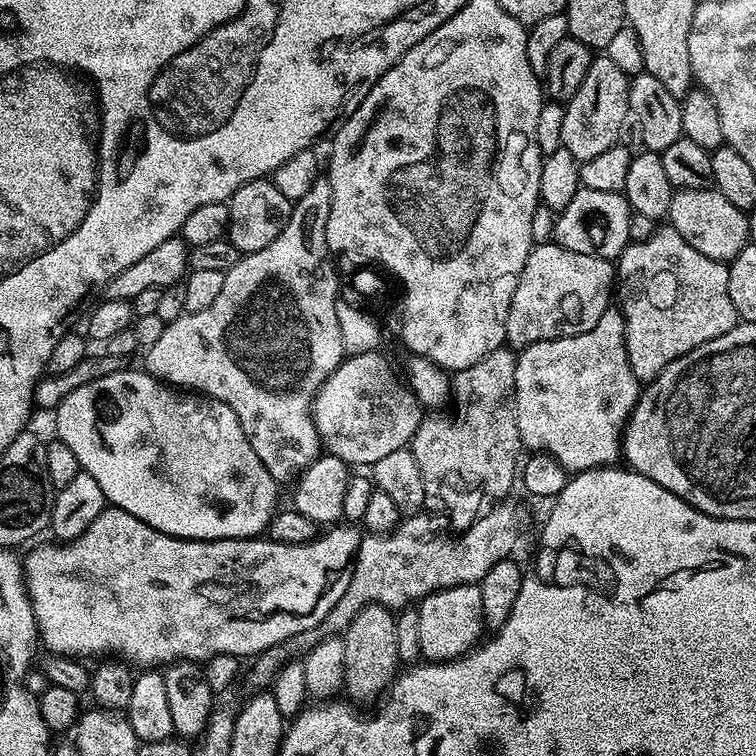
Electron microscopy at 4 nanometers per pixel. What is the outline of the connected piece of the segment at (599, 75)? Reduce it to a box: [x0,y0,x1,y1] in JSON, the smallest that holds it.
[562,54,630,162]

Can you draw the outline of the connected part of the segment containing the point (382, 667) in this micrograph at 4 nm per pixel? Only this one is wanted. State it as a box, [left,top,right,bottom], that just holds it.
[342,604,401,706]

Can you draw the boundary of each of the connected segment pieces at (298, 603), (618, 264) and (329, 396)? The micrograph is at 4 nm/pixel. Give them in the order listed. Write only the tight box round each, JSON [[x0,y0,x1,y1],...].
[[23,506,361,670],[614,226,738,382],[312,351,422,466]]

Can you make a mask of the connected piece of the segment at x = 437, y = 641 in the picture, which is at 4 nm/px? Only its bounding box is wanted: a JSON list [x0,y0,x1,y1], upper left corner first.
[416,584,486,662]

